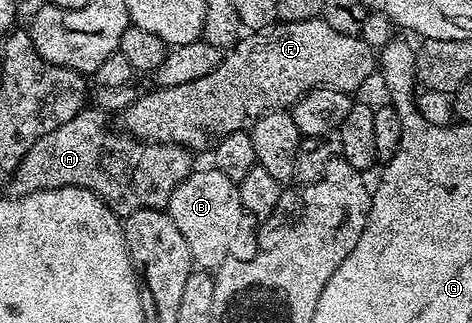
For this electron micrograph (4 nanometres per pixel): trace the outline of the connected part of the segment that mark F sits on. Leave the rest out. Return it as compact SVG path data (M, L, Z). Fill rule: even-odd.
M319 17L304 21L279 21L268 29L256 29L240 36L232 49L226 50L217 71L209 71L193 83L181 87L152 88L152 93L136 96L135 102L121 113L122 128L138 141L155 141L158 145L181 145L184 149L198 151L214 146L225 135L250 130L261 115L278 109L290 110L304 95L314 89L336 89L354 94L377 73L377 53L366 45L362 36L341 35Z

